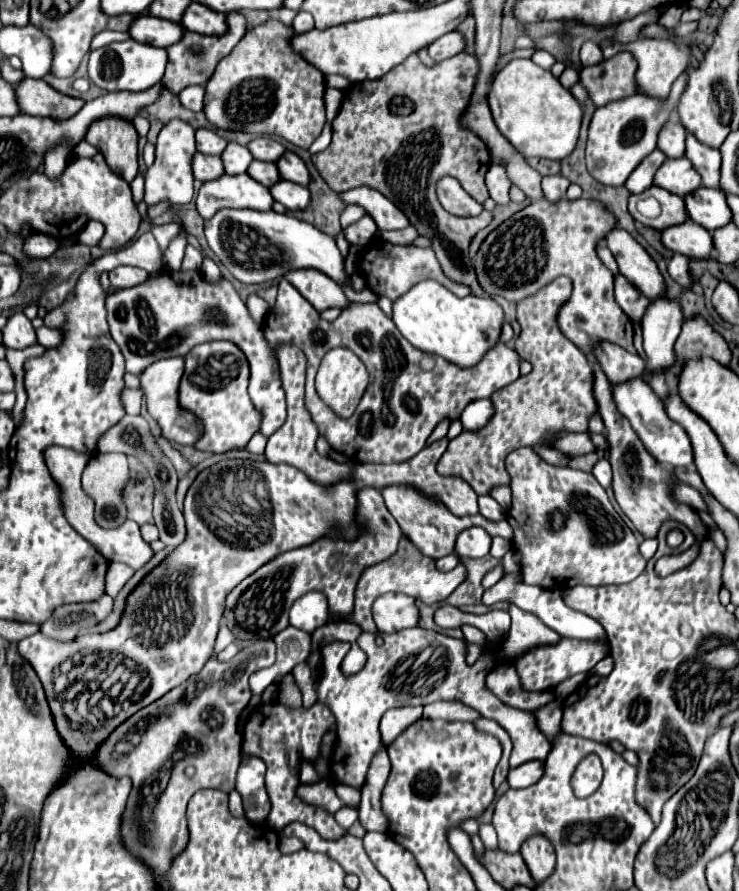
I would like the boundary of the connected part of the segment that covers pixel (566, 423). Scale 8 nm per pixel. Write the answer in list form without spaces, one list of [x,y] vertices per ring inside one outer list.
[[[558,277],[532,297],[518,301],[516,319],[522,325],[522,333],[516,339],[514,351],[532,363],[532,371],[492,395],[496,413],[482,431],[464,431],[450,441],[446,453],[437,463],[439,474],[460,475],[476,493],[488,493],[494,485],[508,485],[504,459],[514,449],[548,443],[560,429],[580,433],[588,429],[588,417],[598,411],[592,397],[592,367],[588,365],[586,355],[560,333],[556,323],[558,311],[568,301],[570,293],[570,279]]]

